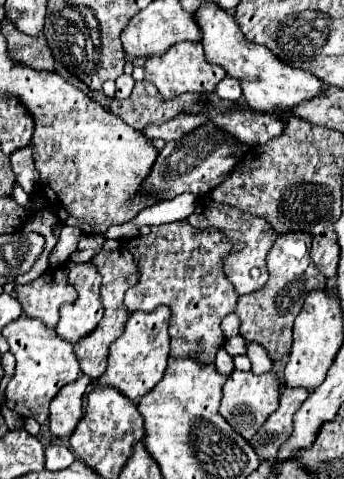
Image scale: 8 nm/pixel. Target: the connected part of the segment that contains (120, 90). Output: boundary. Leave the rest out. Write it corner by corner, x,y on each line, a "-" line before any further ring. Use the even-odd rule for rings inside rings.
121,75
117,81
115,81
115,85
117,85
117,93
115,93
115,99
127,99
129,97
129,93
131,93
131,89
133,89
133,77
131,75

